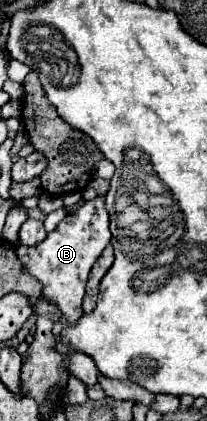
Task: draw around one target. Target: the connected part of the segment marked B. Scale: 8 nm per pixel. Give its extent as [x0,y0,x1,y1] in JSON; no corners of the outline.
[18,196,112,326]

